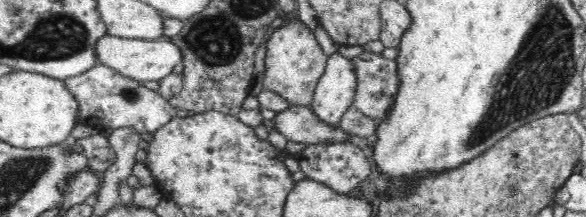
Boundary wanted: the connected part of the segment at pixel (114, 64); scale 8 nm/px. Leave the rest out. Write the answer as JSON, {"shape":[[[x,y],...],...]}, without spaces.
{"shape":[[[108,34],[98,40],[94,46],[94,53],[97,56],[98,64],[109,66],[122,77],[134,78],[136,81],[159,82],[169,74],[183,68],[181,50],[164,34],[151,40],[120,38]]]}

